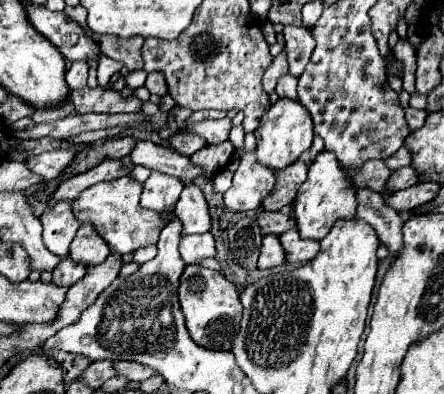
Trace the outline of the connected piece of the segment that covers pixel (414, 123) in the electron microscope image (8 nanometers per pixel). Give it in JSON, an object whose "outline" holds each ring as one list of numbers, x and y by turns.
{"outline":[[409,107,409,109,405,111,405,121,407,121,407,125,409,125,411,131,421,129,423,123,425,123,425,117,427,117,425,111,419,111,419,109,413,109,413,107]]}

